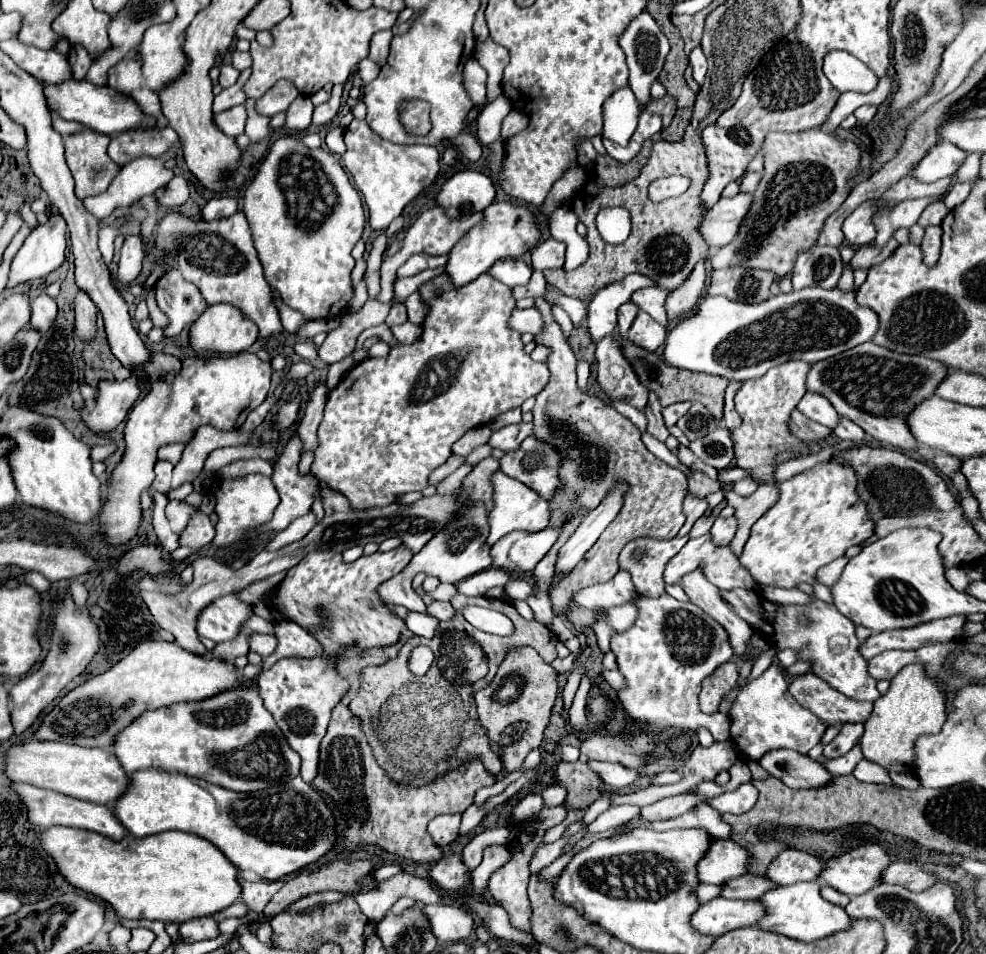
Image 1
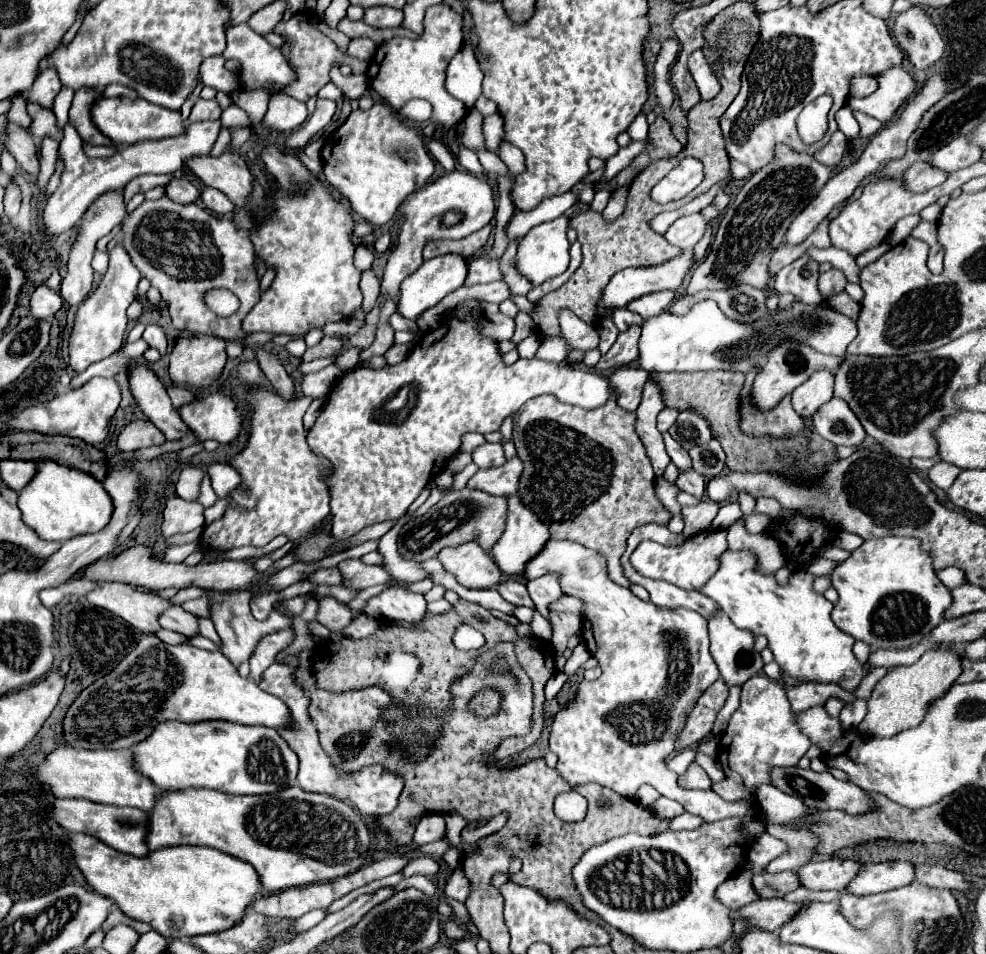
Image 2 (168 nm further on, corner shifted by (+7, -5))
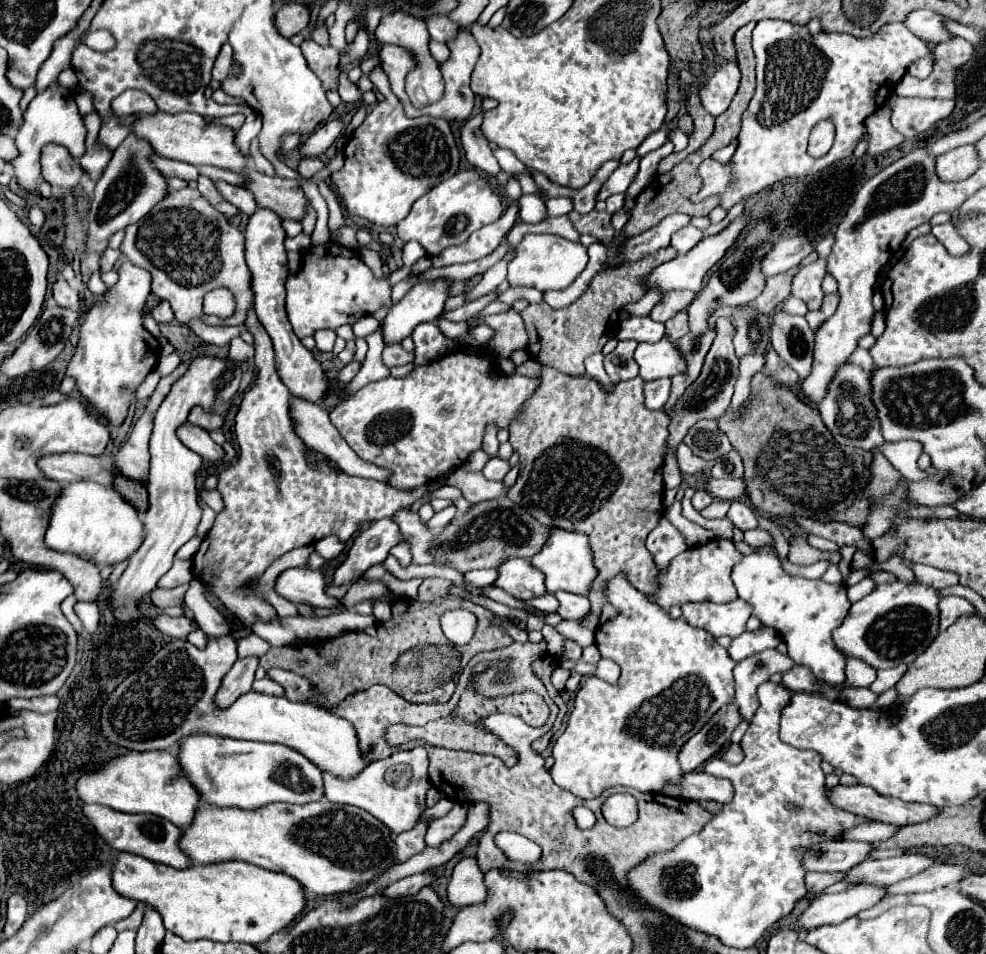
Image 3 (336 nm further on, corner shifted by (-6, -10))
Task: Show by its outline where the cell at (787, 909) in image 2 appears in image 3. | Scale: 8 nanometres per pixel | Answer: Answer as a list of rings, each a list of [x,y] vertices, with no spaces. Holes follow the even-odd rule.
[[[857,885],[835,895],[821,895],[797,917],[797,925],[809,931],[821,925],[841,923],[859,911],[873,907],[883,895],[887,895],[887,891],[879,885]]]

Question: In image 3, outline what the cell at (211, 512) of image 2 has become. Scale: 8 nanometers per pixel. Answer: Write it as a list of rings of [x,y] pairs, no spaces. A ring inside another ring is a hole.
[[[201,489],[199,499],[201,499],[201,503],[209,505],[217,513],[221,513],[221,509],[225,509],[225,503],[221,503],[221,493],[217,493],[217,489],[211,489],[211,491]]]

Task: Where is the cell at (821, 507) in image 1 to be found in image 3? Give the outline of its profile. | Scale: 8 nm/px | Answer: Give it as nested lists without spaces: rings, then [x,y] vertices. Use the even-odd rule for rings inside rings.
[[[733,501],[731,509],[727,513],[727,517],[741,529],[741,531],[749,531],[757,527],[757,519],[755,519],[755,511],[749,511],[749,505],[741,503],[741,501]]]

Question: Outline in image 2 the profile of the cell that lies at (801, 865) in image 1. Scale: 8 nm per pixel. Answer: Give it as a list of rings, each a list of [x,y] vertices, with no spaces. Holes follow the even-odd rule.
[[[818,860],[818,862],[810,862],[802,868],[798,868],[798,876],[802,880],[802,886],[810,888],[810,890],[836,890],[836,892],[844,892],[846,886],[850,884],[850,880],[862,870],[864,864],[856,862],[856,860]]]

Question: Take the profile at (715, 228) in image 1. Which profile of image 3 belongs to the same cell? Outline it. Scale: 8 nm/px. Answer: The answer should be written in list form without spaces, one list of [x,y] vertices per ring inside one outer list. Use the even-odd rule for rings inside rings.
[[[687,225],[683,229],[679,229],[673,239],[671,239],[671,247],[675,247],[679,253],[687,253],[689,249],[693,249],[699,241],[703,239],[703,231],[693,227],[693,225]]]

